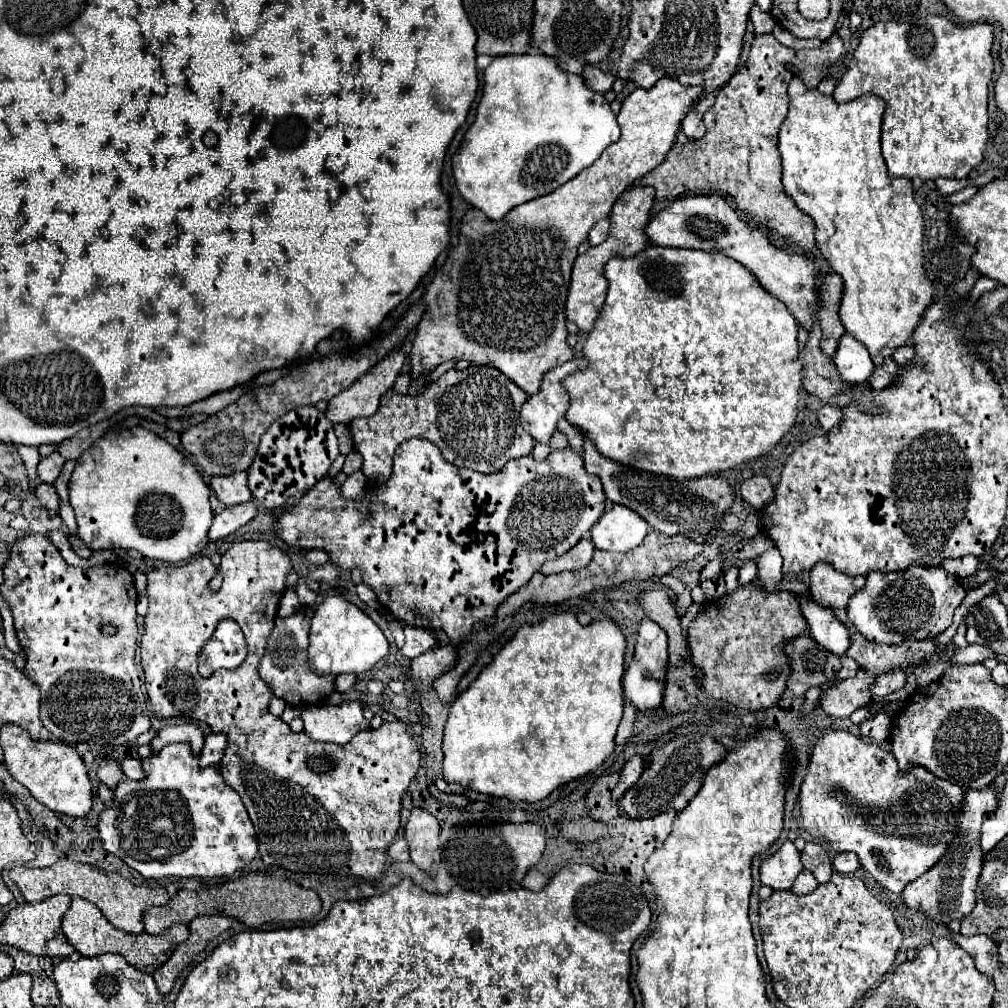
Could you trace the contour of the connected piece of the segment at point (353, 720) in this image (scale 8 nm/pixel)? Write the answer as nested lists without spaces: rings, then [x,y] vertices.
[[[342,701],[340,705],[308,705],[302,709],[302,721],[308,737],[338,745],[346,745],[356,733],[370,727],[358,701]]]

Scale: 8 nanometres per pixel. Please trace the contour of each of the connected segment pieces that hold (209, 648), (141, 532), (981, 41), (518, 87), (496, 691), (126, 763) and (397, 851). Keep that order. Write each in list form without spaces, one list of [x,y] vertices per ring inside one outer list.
[[[222,621],[200,653],[198,671],[210,677],[216,669],[236,669],[247,656],[243,632],[234,621]]]
[[[134,427],[122,431],[108,431],[102,439],[94,441],[90,449],[78,459],[70,479],[70,503],[78,521],[78,537],[92,551],[100,549],[136,549],[152,561],[180,563],[201,552],[208,544],[208,529],[214,511],[208,501],[210,489],[180,451],[156,433]]]
[[[926,15],[922,21],[910,25],[910,23],[876,23],[870,29],[864,31],[858,49],[854,51],[854,57],[848,65],[848,71],[844,73],[844,77],[840,79],[840,83],[836,85],[834,91],[834,101],[836,103],[848,103],[860,95],[872,93],[878,95],[880,99],[886,101],[886,111],[884,111],[884,123],[882,123],[882,155],[886,159],[888,165],[888,175],[890,177],[906,177],[906,179],[922,179],[922,181],[932,181],[938,177],[952,177],[952,179],[964,179],[968,177],[968,173],[978,167],[984,159],[984,151],[986,151],[986,143],[988,143],[988,115],[986,115],[986,107],[988,107],[988,83],[992,79],[992,69],[994,69],[994,61],[992,61],[992,43],[994,43],[994,25],[990,23],[976,23],[976,25],[968,25],[968,27],[958,27],[952,21],[948,21],[946,17],[938,17],[938,15]]]
[[[544,53],[494,57],[484,71],[484,95],[476,119],[464,137],[464,145],[452,157],[456,187],[466,201],[490,219],[502,219],[510,209],[548,195],[582,169],[590,167],[602,151],[618,141],[620,127],[604,93],[592,91],[584,77],[560,69],[558,59]]]
[[[554,613],[550,617],[546,617],[544,621],[540,621],[540,625],[524,625],[516,631],[516,637],[512,637],[502,651],[494,657],[494,661],[490,665],[486,665],[482,669],[482,673],[478,675],[478,679],[462,693],[456,697],[456,701],[450,707],[448,713],[448,721],[446,721],[446,729],[444,729],[444,779],[446,783],[458,783],[464,789],[474,789],[476,793],[484,793],[484,795],[492,795],[492,797],[504,797],[510,801],[528,801],[528,803],[536,803],[542,801],[544,797],[548,797],[556,787],[576,781],[584,775],[588,775],[590,771],[598,769],[614,751],[616,743],[614,743],[614,735],[622,717],[622,675],[624,675],[624,635],[618,629],[618,625],[614,625],[608,619],[602,621],[594,621],[592,625],[582,627],[576,621],[574,613]]]
[[[126,757],[126,759],[122,759],[120,765],[122,765],[122,771],[124,771],[124,775],[126,775],[128,779],[134,779],[134,781],[144,779],[144,771],[142,771],[142,763],[140,763],[140,759]]]
[[[406,839],[394,841],[394,843],[388,847],[388,855],[390,855],[394,861],[408,861],[410,855],[408,855],[408,843],[406,843]]]

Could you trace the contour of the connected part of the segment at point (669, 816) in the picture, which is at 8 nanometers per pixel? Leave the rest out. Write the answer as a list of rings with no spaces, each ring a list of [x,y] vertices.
[[[668,809],[668,811],[660,813],[658,817],[654,817],[654,829],[656,829],[656,841],[658,843],[662,843],[670,835],[674,817],[676,817],[676,811],[674,809]]]

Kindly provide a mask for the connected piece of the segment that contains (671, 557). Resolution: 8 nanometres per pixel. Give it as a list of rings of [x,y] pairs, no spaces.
[[[650,531],[646,535],[646,539],[632,551],[632,553],[608,553],[608,551],[594,551],[592,561],[578,571],[564,571],[558,575],[542,575],[536,573],[536,577],[532,577],[532,581],[520,589],[520,593],[514,593],[512,597],[508,597],[508,601],[504,601],[504,605],[500,607],[500,611],[496,613],[496,619],[502,621],[504,617],[516,613],[528,599],[530,601],[540,601],[540,603],[562,603],[570,597],[580,597],[580,595],[590,595],[594,591],[600,589],[614,589],[624,581],[634,581],[634,579],[648,579],[648,577],[662,577],[678,567],[684,567],[690,559],[694,559],[696,555],[702,553],[702,545],[694,543],[692,539],[684,537],[684,535],[676,535],[676,537],[668,537],[664,533],[656,533]]]

